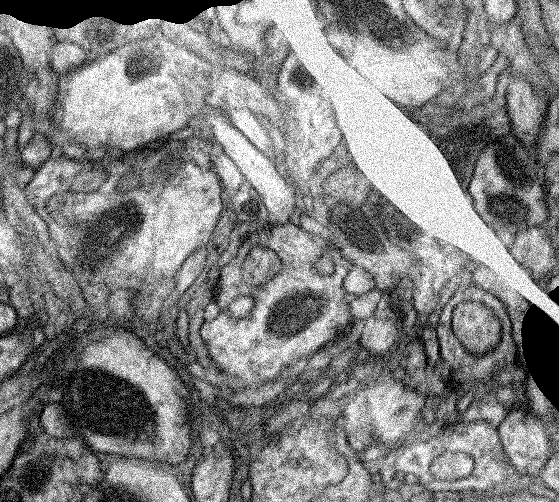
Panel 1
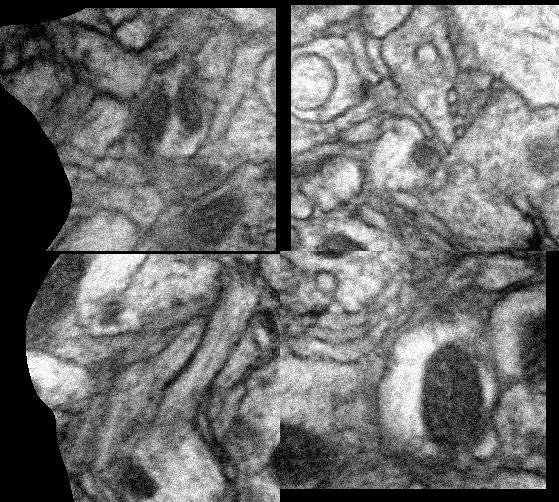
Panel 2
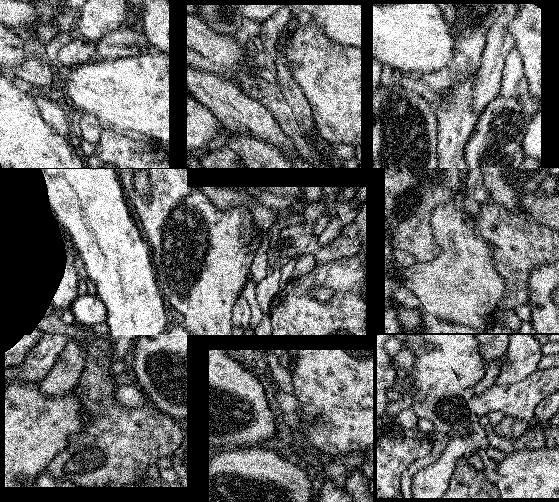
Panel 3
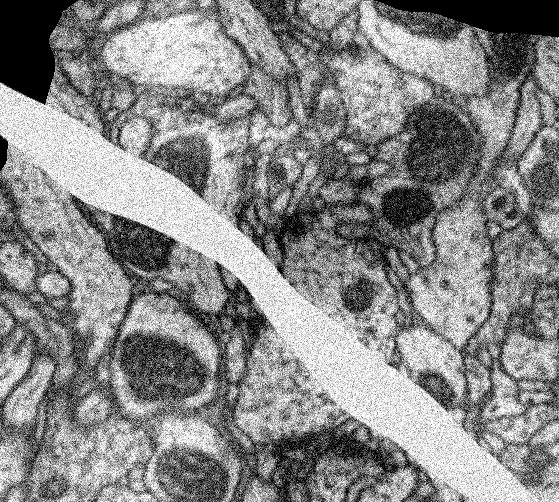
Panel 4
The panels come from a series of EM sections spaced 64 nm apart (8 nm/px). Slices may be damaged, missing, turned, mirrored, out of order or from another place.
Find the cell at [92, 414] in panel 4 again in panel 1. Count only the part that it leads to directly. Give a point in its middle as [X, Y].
[53, 417]

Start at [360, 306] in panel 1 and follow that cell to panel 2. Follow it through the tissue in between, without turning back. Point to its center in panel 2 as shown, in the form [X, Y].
[326, 199]

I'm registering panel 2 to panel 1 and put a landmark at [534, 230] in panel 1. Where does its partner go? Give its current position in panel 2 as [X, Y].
[197, 60]

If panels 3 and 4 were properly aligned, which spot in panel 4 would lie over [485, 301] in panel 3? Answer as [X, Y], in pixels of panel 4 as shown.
[464, 325]

